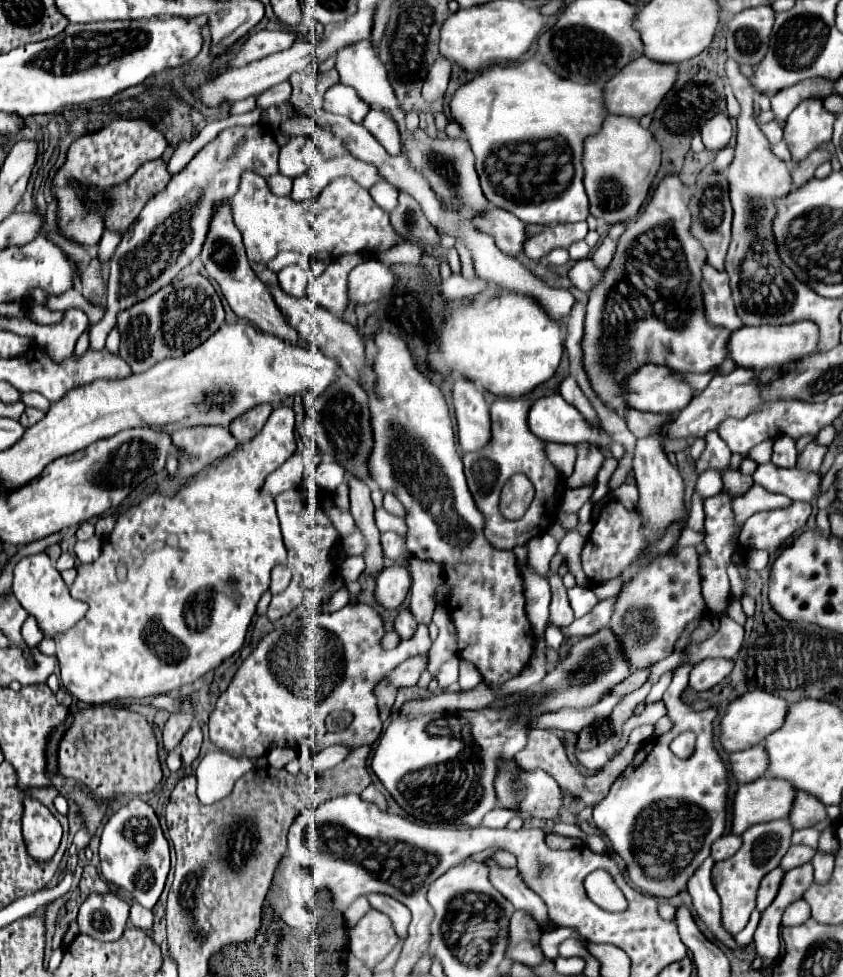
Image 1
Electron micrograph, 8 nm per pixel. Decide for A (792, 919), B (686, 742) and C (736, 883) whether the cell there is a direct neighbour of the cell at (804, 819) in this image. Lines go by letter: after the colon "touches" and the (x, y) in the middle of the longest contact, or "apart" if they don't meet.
A: apart
B: apart
C: touches (790, 823)

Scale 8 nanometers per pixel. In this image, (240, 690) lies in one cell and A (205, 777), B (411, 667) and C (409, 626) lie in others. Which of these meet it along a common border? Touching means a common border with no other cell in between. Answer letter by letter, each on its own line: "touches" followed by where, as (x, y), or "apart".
A: touches (235, 755)
B: touches (405, 660)
C: touches (413, 635)

